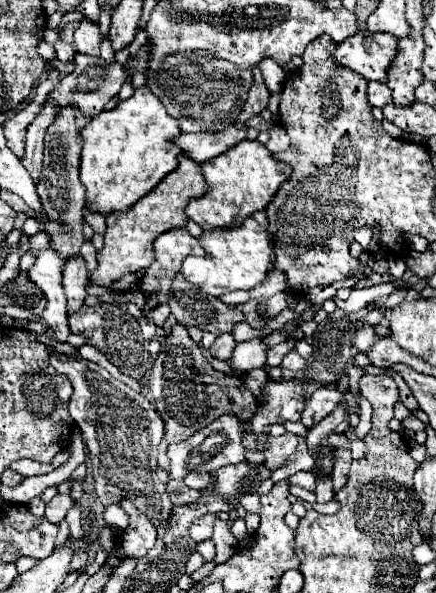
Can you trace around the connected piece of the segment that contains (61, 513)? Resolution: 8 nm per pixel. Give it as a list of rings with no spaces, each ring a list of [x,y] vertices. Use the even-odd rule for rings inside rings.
[[[56,494],[52,502],[46,506],[46,520],[60,524],[72,506],[74,506],[74,500],[68,494]]]

